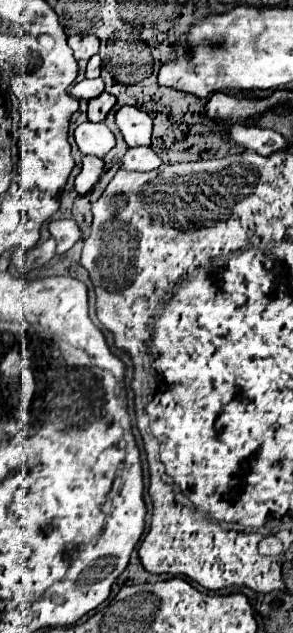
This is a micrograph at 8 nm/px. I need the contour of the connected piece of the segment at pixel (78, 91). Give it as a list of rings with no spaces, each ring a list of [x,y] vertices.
[[[100,77],[98,79],[82,79],[80,83],[70,85],[68,91],[78,99],[92,99],[104,91],[104,81]]]

